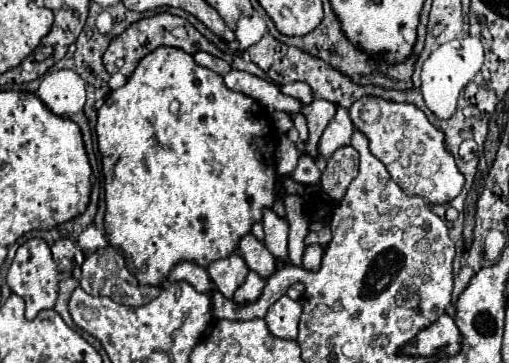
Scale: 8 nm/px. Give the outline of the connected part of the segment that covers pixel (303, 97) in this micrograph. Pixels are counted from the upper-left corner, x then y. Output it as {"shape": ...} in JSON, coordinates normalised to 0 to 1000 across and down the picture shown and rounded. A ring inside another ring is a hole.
{"shape":[[[572,226],[572,231],[556,231],[548,248],[552,248],[556,259],[564,259],[564,264],[576,264],[576,270],[591,275],[595,287],[607,287],[607,281],[615,275],[615,259],[611,259],[603,226]]]}

